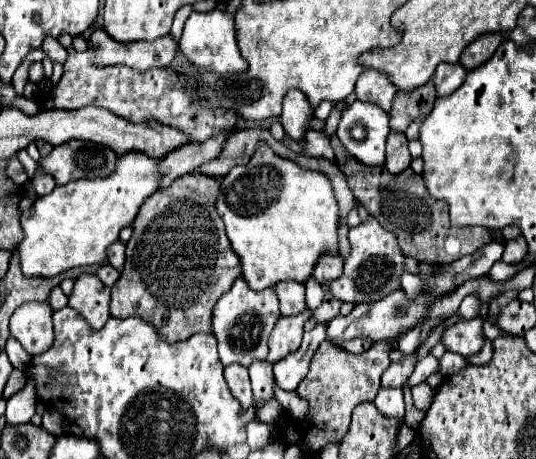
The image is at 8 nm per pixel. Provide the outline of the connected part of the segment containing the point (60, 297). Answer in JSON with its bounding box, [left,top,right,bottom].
[49,287,67,311]

